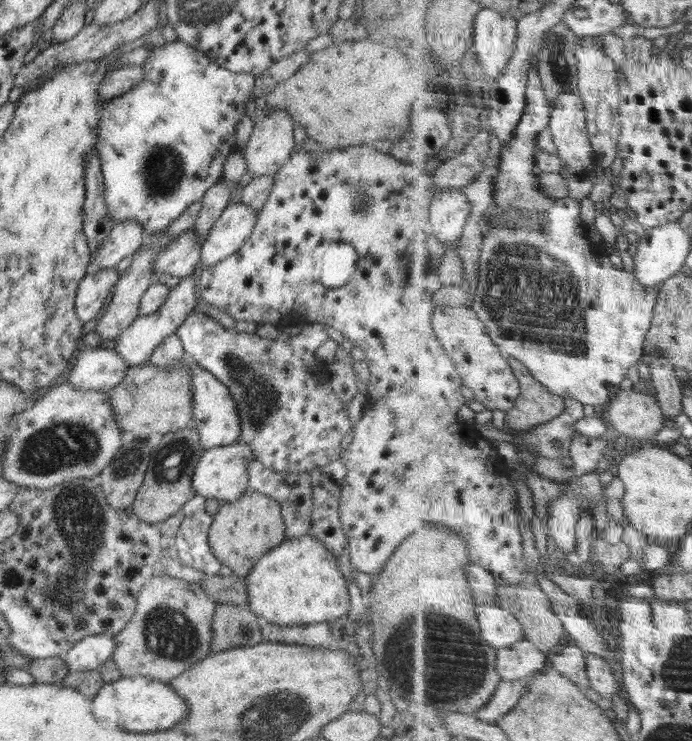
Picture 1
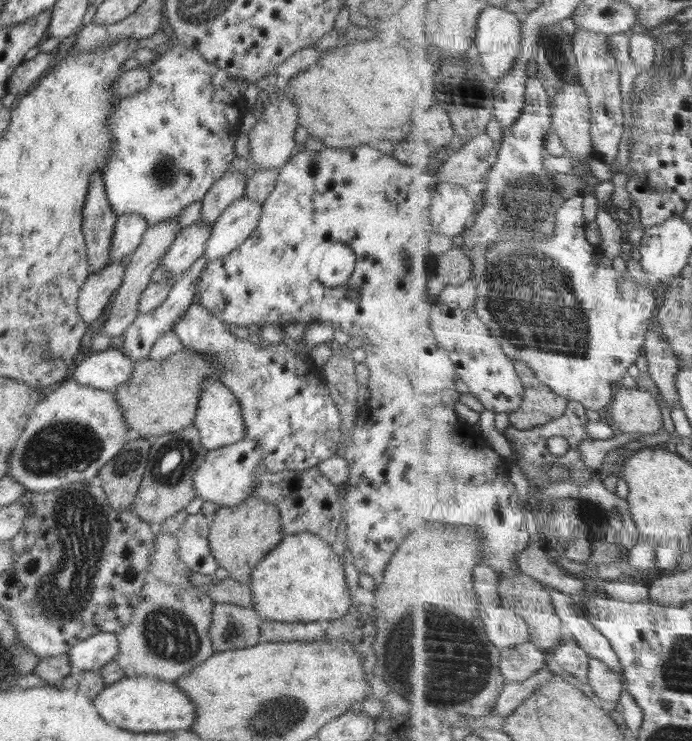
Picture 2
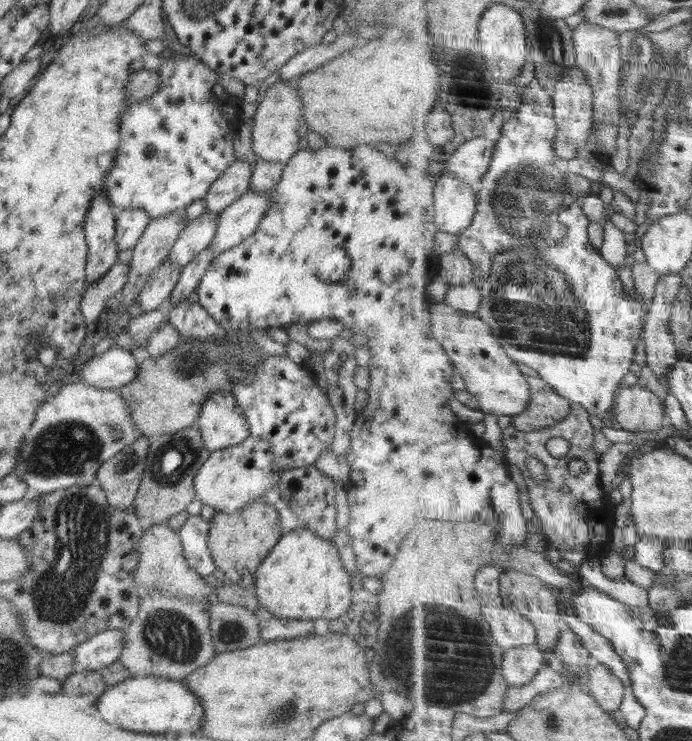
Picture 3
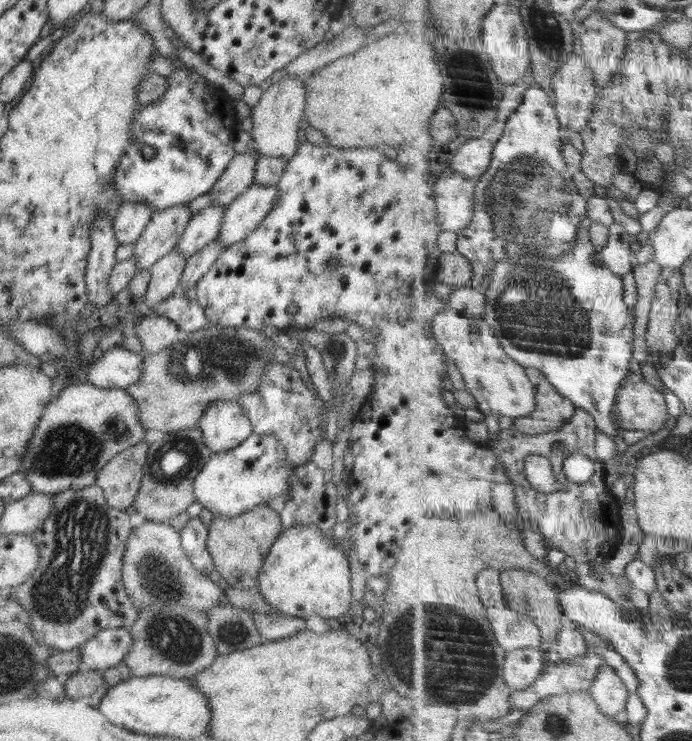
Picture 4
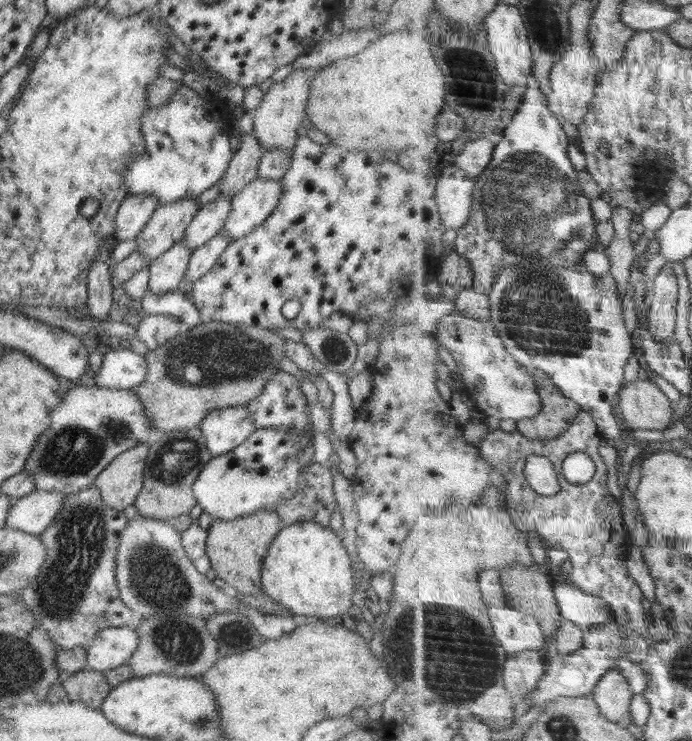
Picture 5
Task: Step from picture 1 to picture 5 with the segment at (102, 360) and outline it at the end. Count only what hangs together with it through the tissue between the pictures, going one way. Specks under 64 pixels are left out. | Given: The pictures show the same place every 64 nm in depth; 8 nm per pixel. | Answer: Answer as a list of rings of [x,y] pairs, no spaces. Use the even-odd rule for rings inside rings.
[[[123,345],[118,350],[110,349],[103,356],[102,365],[94,380],[102,388],[130,391],[144,382],[147,374],[145,357]]]

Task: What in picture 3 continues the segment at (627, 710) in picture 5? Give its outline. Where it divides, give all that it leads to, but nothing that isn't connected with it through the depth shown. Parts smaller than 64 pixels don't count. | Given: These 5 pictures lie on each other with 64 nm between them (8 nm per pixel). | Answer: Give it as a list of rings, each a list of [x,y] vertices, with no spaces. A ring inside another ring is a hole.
[[[594,662],[588,672],[587,684],[591,696],[595,696],[596,701],[609,713],[622,708],[627,687],[610,666]]]

